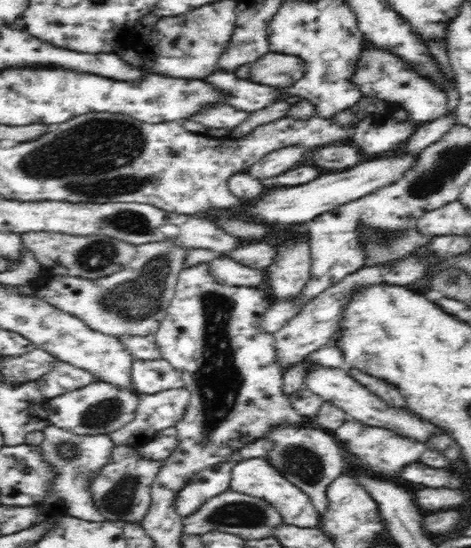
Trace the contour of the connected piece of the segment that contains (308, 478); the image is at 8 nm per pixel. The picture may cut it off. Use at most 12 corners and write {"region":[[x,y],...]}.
{"region":[[271,426],[268,461],[306,493],[320,517],[345,473],[336,436]]}

